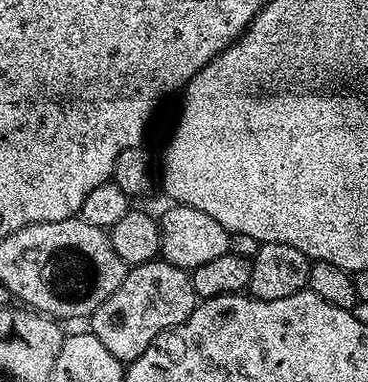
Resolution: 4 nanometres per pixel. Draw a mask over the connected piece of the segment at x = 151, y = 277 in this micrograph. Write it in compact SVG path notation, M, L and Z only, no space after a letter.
M163 261L138 263L129 270L122 285L90 316L90 330L114 357L127 365L155 343L163 331L182 325L194 313L197 302L189 272Z

